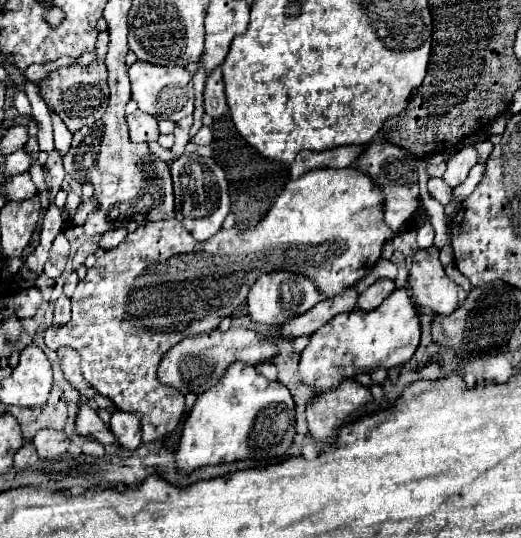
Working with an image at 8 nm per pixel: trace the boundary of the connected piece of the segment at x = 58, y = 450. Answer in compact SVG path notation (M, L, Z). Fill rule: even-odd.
M42 429L36 433L36 437L32 439L38 455L42 459L54 459L62 453L68 451L68 435L64 431L56 431L56 429Z

